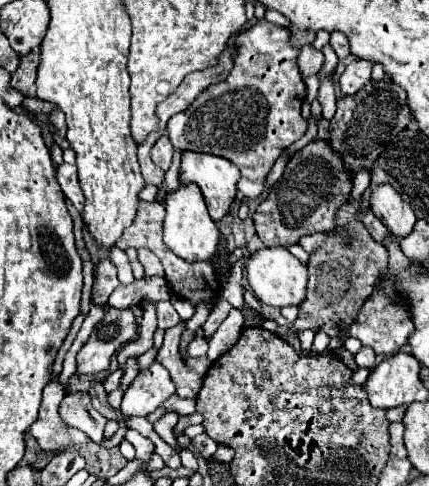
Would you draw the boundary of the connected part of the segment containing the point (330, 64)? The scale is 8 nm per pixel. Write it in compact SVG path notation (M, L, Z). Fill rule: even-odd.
M327 44L325 46L325 50L323 50L323 56L325 56L325 62L323 62L323 68L321 68L321 72L317 74L317 78L319 78L319 82L323 80L323 78L327 78L331 72L335 72L335 68L337 68L337 58L335 58L335 52L331 50L331 46Z

